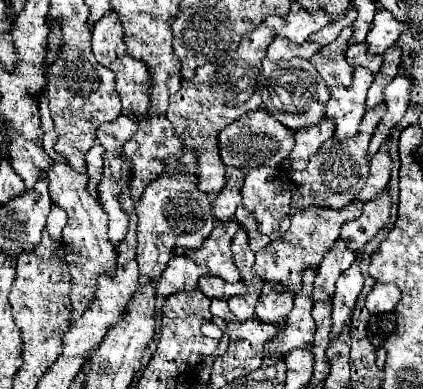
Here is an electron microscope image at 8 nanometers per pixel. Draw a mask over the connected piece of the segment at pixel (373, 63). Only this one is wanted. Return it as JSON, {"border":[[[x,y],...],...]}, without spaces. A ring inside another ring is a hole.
{"border":[[[355,44],[355,46],[351,46],[351,48],[347,50],[345,58],[347,58],[349,66],[353,66],[353,68],[363,66],[363,68],[371,70],[373,74],[381,68],[381,62],[383,62],[383,56],[373,56],[373,54],[369,54],[369,52],[365,50],[365,44]]]}

